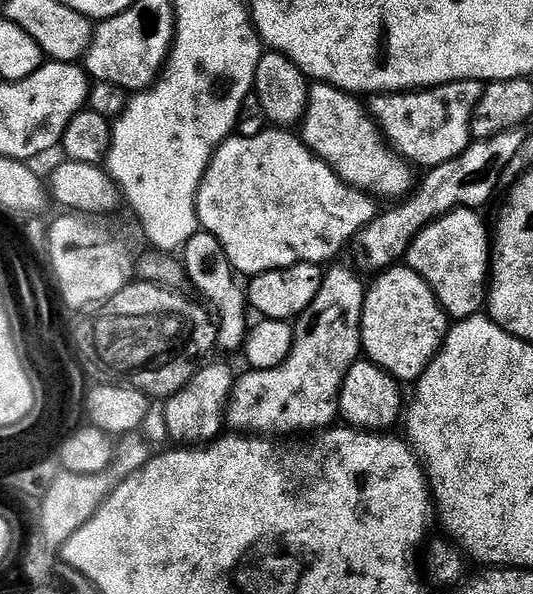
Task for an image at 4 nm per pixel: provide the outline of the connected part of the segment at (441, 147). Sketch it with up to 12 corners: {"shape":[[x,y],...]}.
{"shape":[[459,80],[373,95],[405,160],[431,170],[473,143],[486,88]]}

